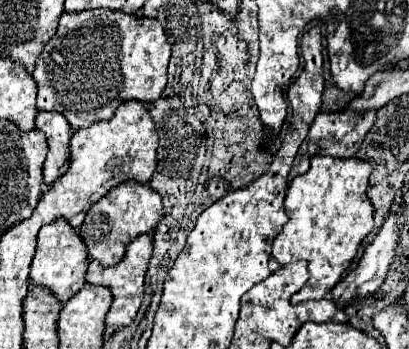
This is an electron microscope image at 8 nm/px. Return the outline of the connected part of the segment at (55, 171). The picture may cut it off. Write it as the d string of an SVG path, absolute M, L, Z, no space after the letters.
M39 112L35 118L35 128L47 136L49 152L43 162L43 176L45 184L51 184L53 178L59 178L67 170L69 138L73 130L59 112Z

